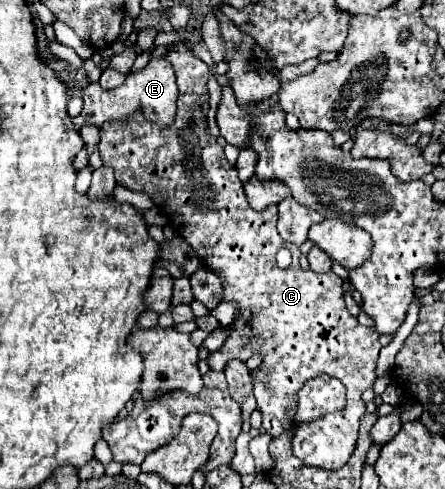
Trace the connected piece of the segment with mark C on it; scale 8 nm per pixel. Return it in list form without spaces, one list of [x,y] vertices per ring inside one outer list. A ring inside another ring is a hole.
[[[170,43],[166,47],[164,59],[168,59],[176,71],[178,79],[178,113],[172,125],[158,129],[152,123],[146,123],[142,115],[132,115],[126,121],[106,121],[100,129],[100,143],[98,151],[104,161],[104,165],[116,169],[116,181],[132,191],[146,193],[172,221],[172,225],[178,229],[186,241],[190,241],[190,247],[194,253],[198,253],[198,259],[202,261],[202,267],[210,269],[222,283],[222,303],[236,303],[238,305],[238,317],[228,327],[226,343],[208,355],[208,367],[210,371],[222,371],[224,361],[240,359],[248,361],[252,355],[262,355],[262,365],[254,371],[250,371],[252,385],[254,385],[254,397],[258,401],[258,409],[262,411],[262,427],[270,437],[280,437],[282,433],[292,433],[292,451],[300,457],[304,465],[314,465],[320,469],[342,469],[350,455],[354,453],[356,439],[358,439],[358,427],[360,417],[366,413],[366,405],[360,399],[360,395],[372,387],[376,379],[376,359],[380,353],[378,333],[374,333],[370,327],[364,327],[358,323],[354,315],[348,313],[344,299],[342,299],[342,279],[328,273],[312,273],[310,269],[304,271],[298,263],[300,251],[294,245],[288,245],[292,251],[292,265],[286,269],[280,269],[276,265],[276,251],[286,247],[282,237],[276,231],[276,217],[278,211],[274,205],[264,209],[262,213],[254,211],[244,195],[244,187],[238,179],[238,173],[232,165],[228,165],[224,157],[224,149],[216,143],[216,139],[208,133],[206,125],[206,113],[208,113],[208,65],[200,61],[192,49],[182,43]],[[326,373],[330,377],[336,377],[346,387],[346,407],[340,409],[340,413],[324,413],[318,417],[318,421],[308,423],[296,423],[296,407],[298,407],[298,391],[302,385],[320,375]]]

